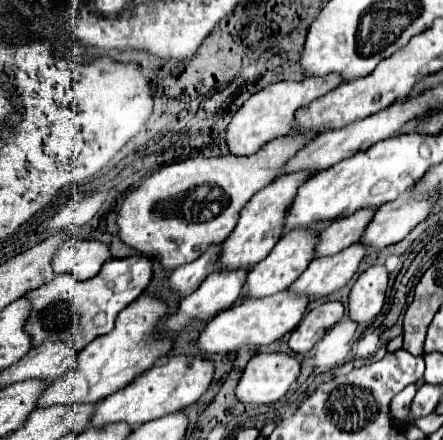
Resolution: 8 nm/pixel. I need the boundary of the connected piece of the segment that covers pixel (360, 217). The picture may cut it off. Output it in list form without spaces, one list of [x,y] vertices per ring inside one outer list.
[[[362,210],[362,212],[354,212],[354,216],[346,216],[346,220],[334,220],[320,234],[316,256],[320,258],[340,252],[342,248],[348,248],[350,244],[358,242],[362,238],[362,232],[366,230],[366,224],[370,224],[370,218],[374,218],[374,212]]]

